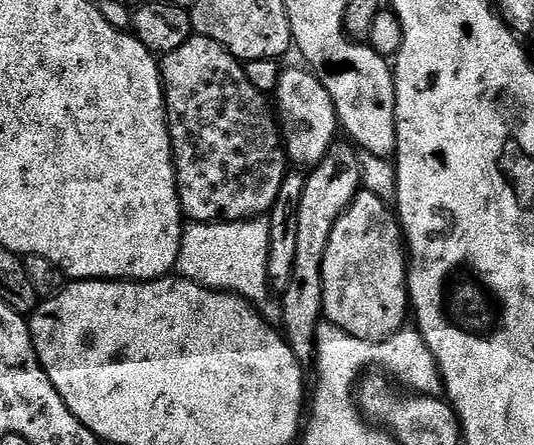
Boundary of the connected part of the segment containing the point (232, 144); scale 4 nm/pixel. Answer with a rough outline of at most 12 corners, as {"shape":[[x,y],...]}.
{"shape":[[213,38],[161,60],[184,217],[268,215],[289,161]]}

